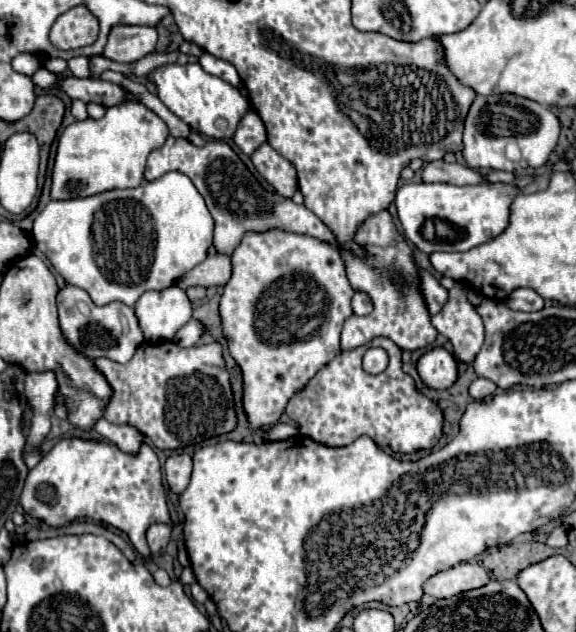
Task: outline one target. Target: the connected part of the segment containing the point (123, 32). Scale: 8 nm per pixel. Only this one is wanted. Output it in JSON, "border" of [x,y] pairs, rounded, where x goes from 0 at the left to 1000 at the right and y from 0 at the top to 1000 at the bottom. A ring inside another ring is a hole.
{"border":[[[200,38],[179,89],[200,98],[234,98],[262,85],[273,70],[273,47],[266,41],[217,41]]]}

